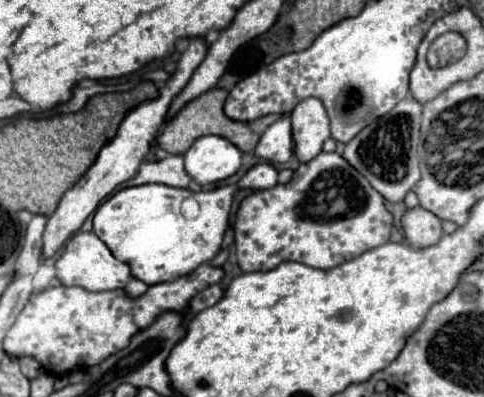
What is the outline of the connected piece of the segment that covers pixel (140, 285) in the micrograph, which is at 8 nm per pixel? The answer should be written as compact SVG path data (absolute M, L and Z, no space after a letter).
M130 280L130 282L126 284L126 288L124 288L124 292L126 292L130 298L138 298L138 296L142 296L146 290L148 290L148 286L146 286L144 282L140 282L140 280Z

